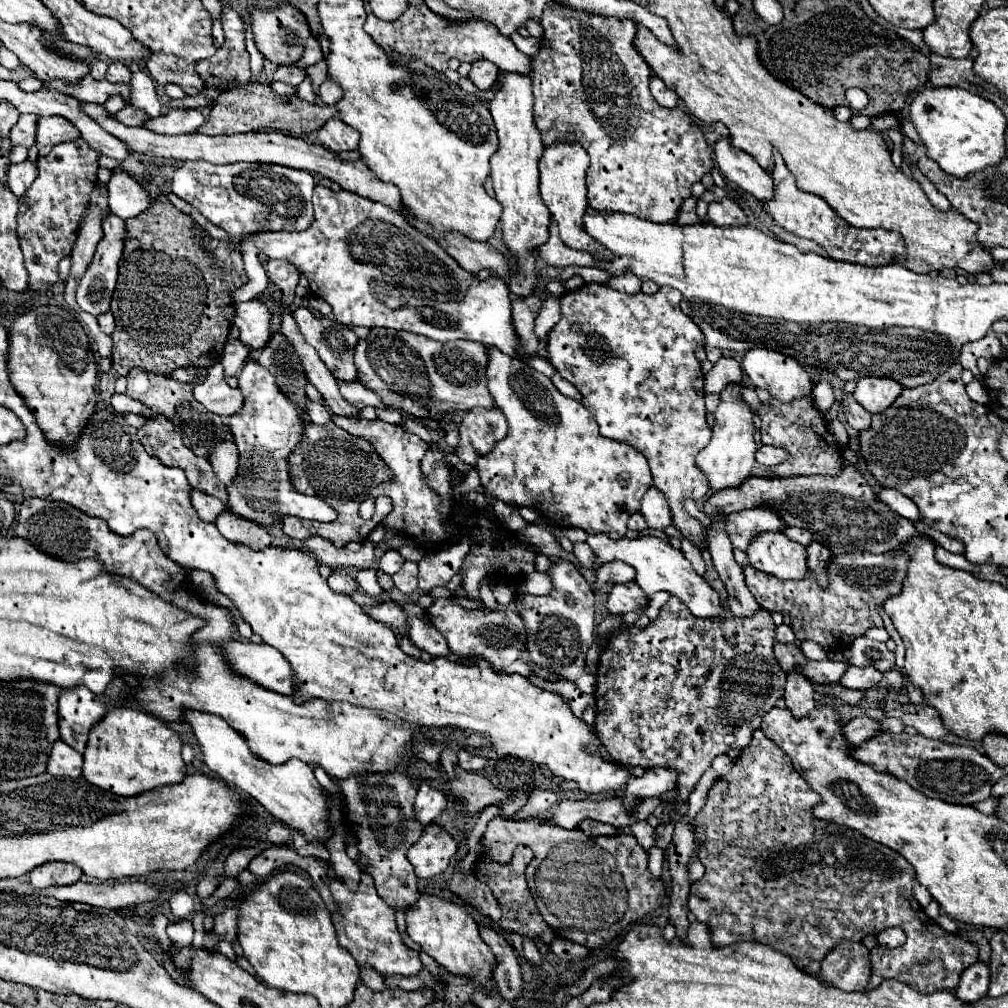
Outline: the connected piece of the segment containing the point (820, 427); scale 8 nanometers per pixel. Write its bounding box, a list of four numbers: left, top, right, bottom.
[756,393,842,477]

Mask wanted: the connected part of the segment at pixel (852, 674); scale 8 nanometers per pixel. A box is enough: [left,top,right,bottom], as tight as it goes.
[840,667,884,691]

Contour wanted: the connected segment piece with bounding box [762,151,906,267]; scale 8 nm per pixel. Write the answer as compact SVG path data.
M774 151L774 159L776 159L776 165L772 171L772 179L776 185L776 195L774 199L762 203L762 207L768 211L768 215L774 219L778 227L798 237L816 241L828 251L832 259L838 259L838 261L848 261L848 263L866 265L866 267L882 267L882 265L894 263L896 255L904 255L906 245L902 235L886 229L856 229L848 225L844 219L838 219L838 215L830 209L830 205L824 199L812 193L802 193L796 187L794 175L788 173L788 167L784 165L782 157L778 157L778 151Z

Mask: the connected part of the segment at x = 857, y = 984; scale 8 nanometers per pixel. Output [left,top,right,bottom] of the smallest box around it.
[816,943,870,991]

